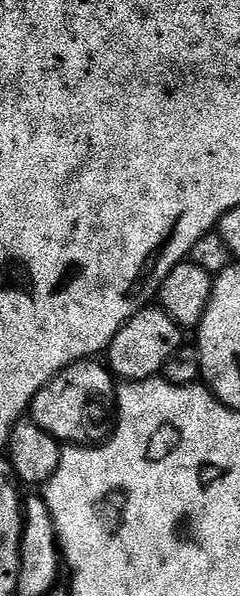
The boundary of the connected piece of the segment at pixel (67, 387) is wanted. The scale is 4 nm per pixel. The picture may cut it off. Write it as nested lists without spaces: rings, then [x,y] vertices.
[[[96,360],[74,362],[66,367],[58,376],[50,379],[34,396],[30,407],[30,418],[50,436],[54,436],[61,444],[103,444],[108,441],[114,426],[114,415],[118,410],[118,382],[107,365]]]

